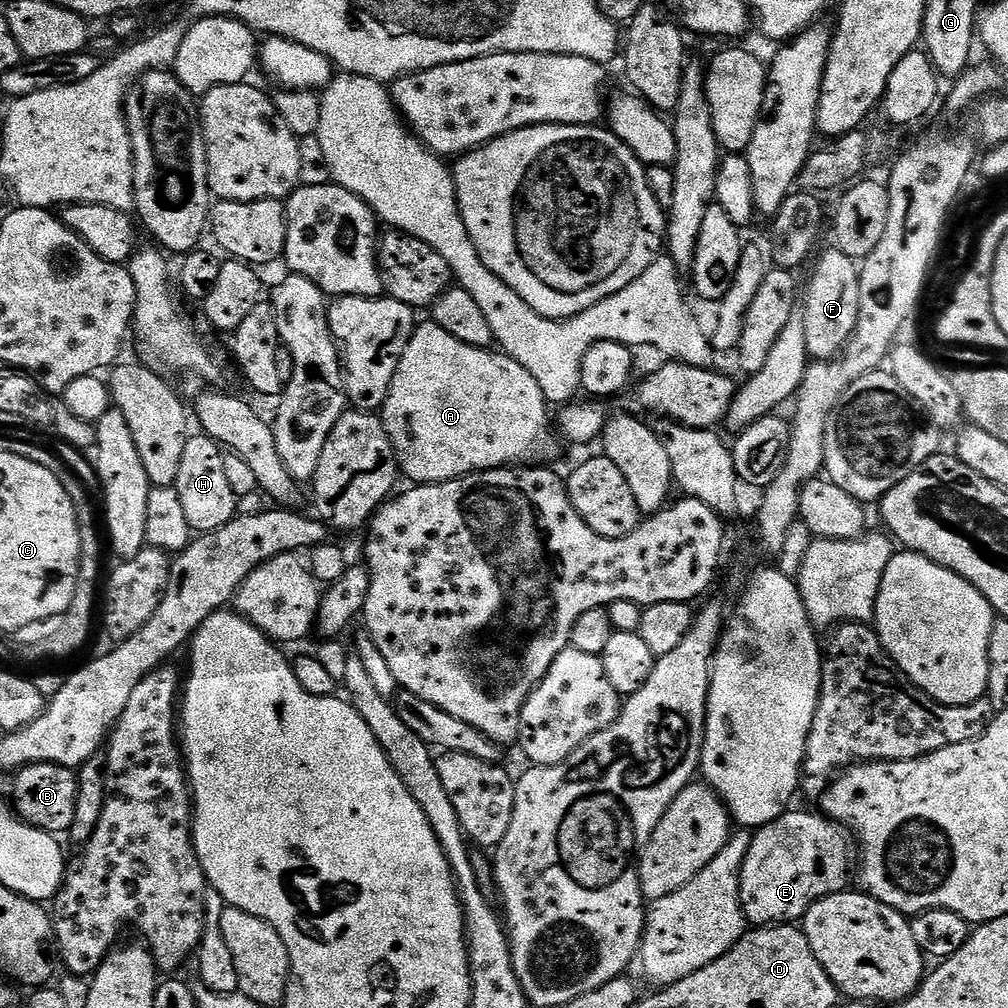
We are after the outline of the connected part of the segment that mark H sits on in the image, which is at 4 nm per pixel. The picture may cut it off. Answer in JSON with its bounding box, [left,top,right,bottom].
[174,434,237,533]

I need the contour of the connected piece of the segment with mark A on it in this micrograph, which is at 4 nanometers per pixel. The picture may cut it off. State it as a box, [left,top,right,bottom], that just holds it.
[382,322,556,484]

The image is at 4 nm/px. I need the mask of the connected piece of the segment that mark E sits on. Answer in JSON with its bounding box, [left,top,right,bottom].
[740,811,854,926]

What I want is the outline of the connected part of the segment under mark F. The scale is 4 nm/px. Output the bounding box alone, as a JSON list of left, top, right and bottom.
[802,250,860,361]

